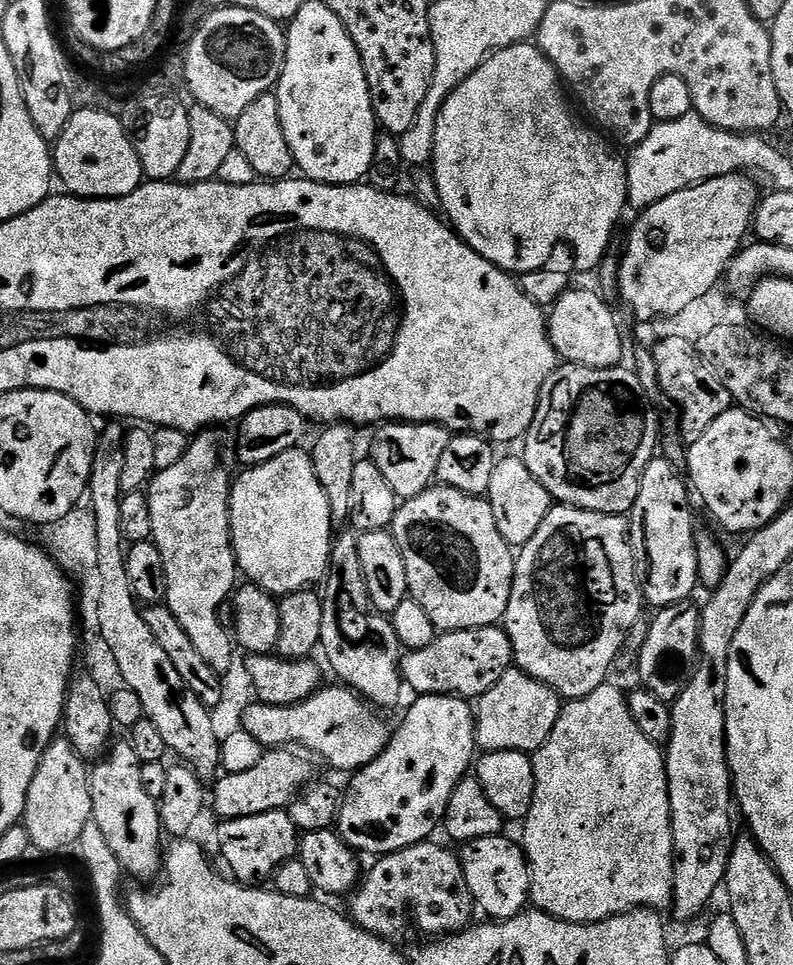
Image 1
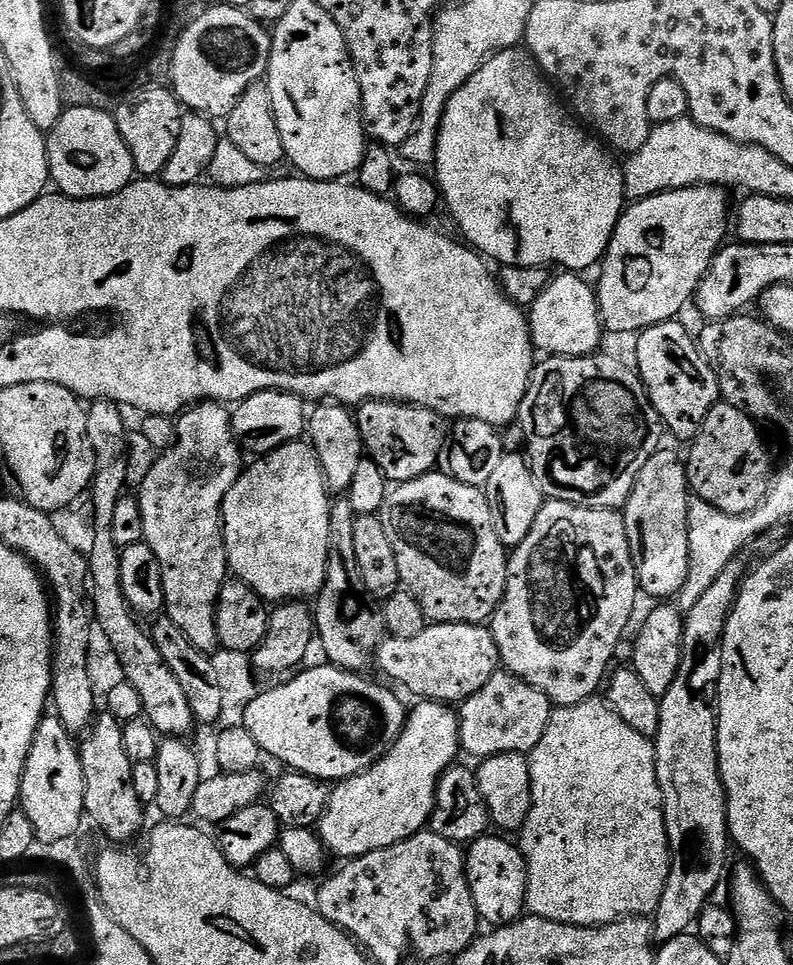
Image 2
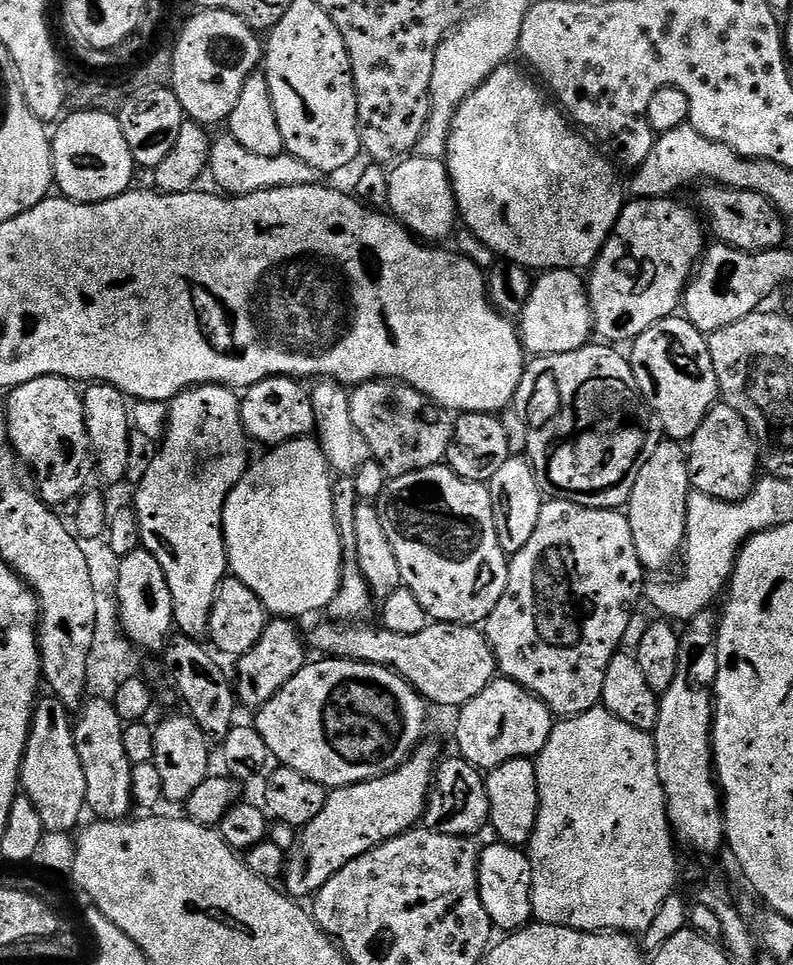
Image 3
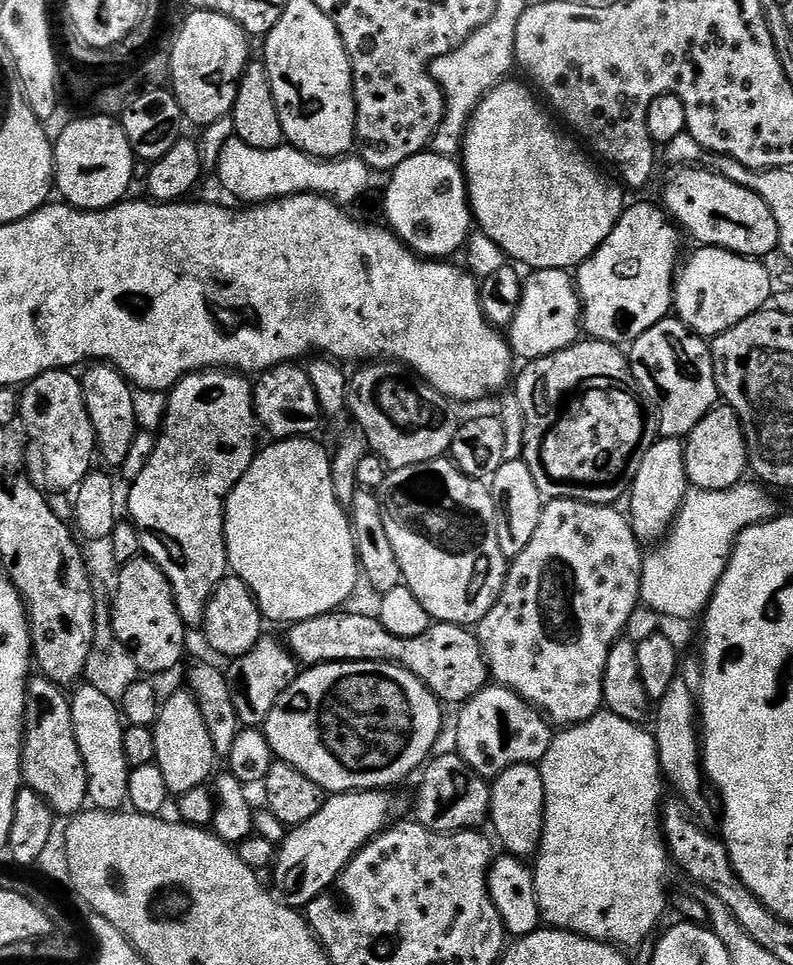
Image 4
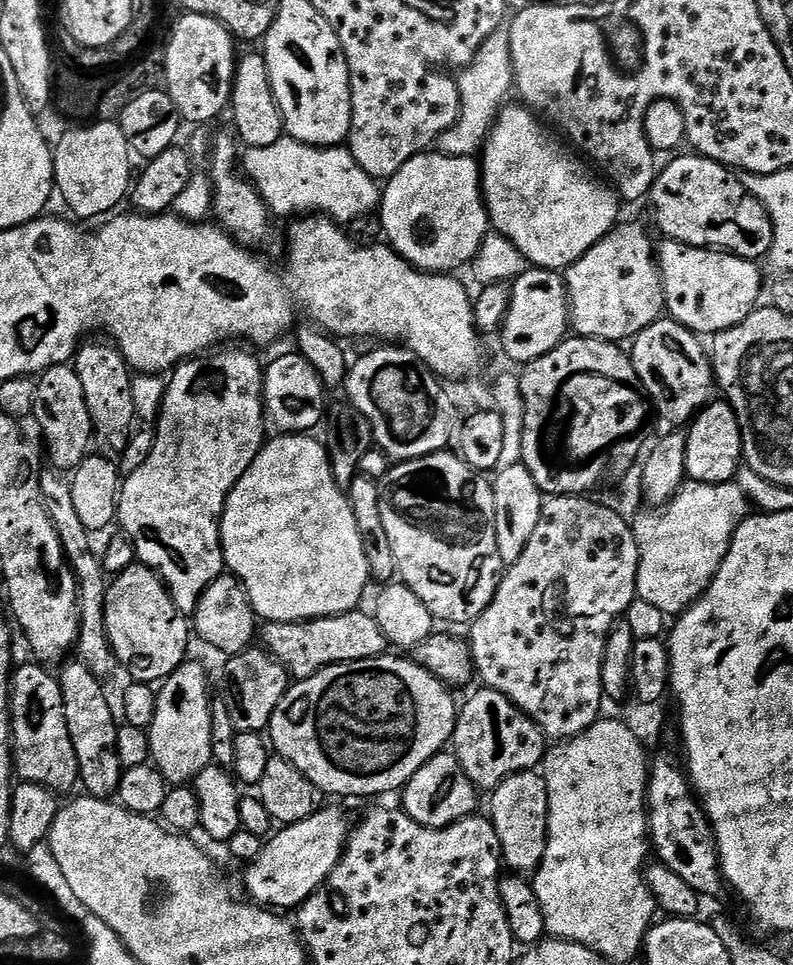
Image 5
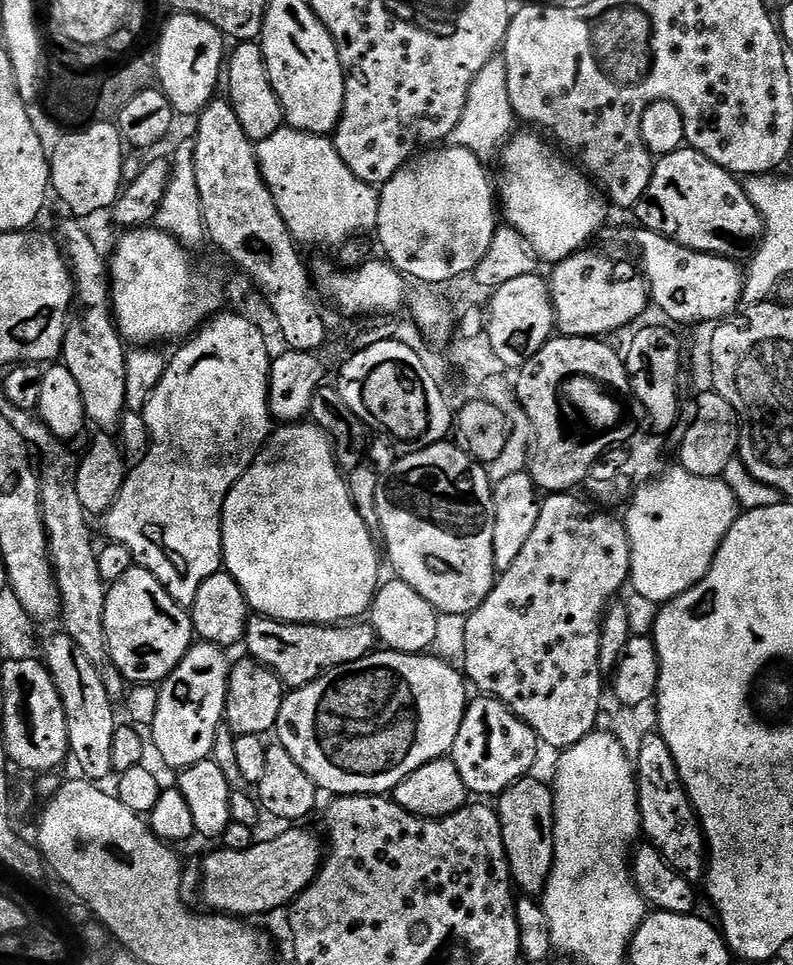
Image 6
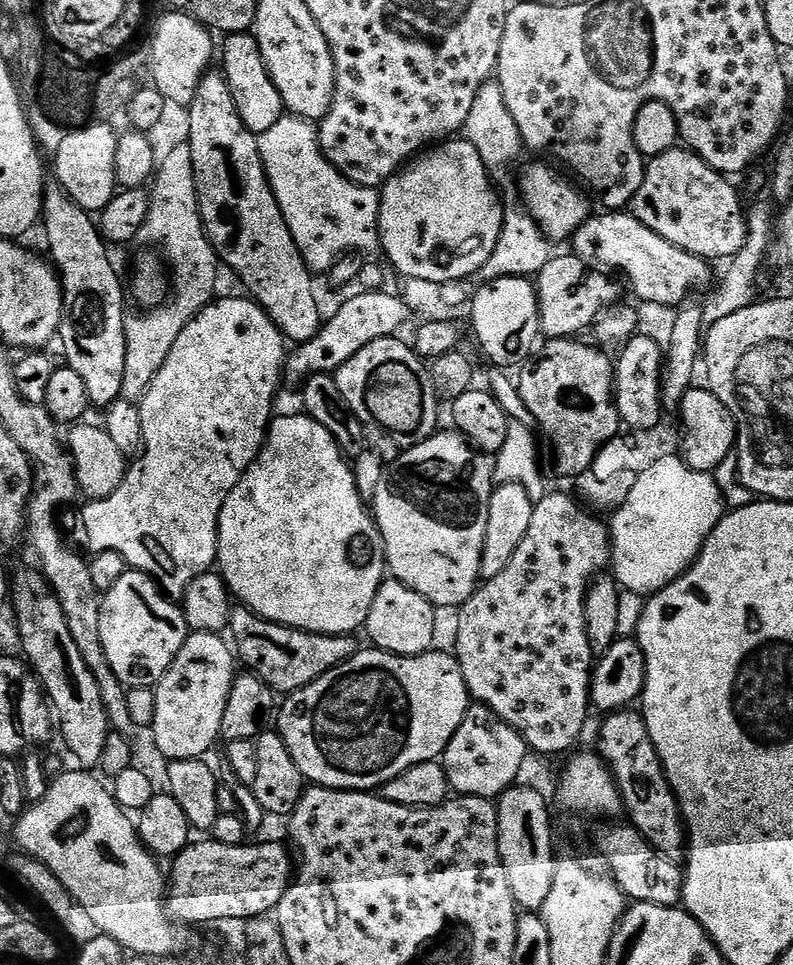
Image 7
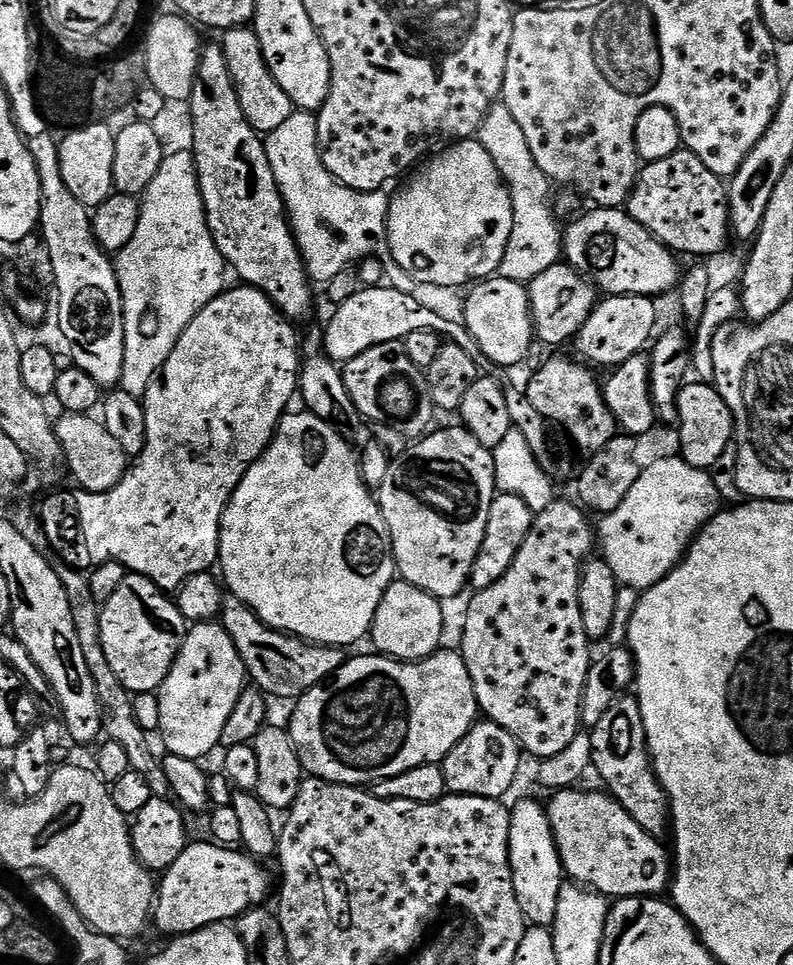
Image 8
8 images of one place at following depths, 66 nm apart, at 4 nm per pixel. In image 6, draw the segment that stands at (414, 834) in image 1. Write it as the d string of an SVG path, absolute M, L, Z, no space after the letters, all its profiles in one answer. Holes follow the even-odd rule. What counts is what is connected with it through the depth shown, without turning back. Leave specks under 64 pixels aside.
M292 826L289 832L276 836L273 840L254 842L250 850L234 851L229 848L212 852L204 860L204 904L205 909L216 914L237 918L252 918L263 912L272 912L275 908L287 909L297 896L301 896L316 879L322 863L322 840L304 826Z

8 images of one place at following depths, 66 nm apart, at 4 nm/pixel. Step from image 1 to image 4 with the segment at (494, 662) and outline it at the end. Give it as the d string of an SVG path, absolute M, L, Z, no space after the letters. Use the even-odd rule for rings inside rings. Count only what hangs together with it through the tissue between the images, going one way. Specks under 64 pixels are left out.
M337 610L322 614L318 618L306 618L287 629L288 649L301 665L341 664L351 660L354 662L382 662L384 660L388 664L397 664L410 670L410 674L418 677L441 702L445 705L456 704L455 706L467 704L471 696L477 696L489 683L488 661L484 659L484 652L480 648L477 633L469 630L465 625L436 622L414 638L398 638L398 634L390 634L386 631L375 615L367 616L364 612L348 611Z

